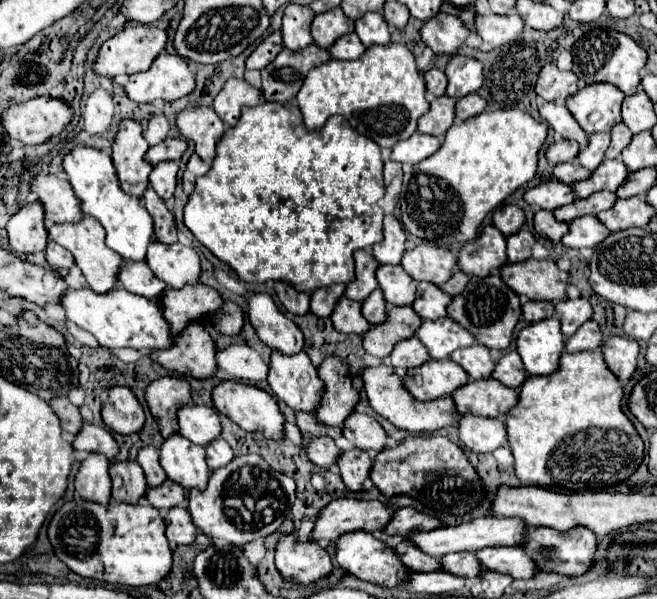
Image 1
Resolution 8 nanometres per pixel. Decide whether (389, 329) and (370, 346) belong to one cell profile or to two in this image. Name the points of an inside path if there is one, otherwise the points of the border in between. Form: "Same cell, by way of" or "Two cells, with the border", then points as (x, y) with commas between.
Same cell, by way of (383, 343)

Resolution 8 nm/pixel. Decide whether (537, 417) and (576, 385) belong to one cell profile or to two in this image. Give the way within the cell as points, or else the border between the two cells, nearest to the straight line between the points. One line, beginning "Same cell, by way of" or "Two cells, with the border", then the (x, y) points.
Same cell, by way of (539, 404)

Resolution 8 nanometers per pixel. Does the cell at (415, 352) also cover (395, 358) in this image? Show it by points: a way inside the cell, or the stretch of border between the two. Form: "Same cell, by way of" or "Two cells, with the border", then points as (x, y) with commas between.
Same cell, by way of (408, 352)

